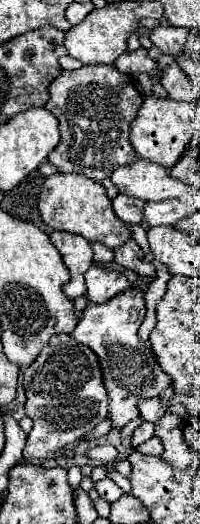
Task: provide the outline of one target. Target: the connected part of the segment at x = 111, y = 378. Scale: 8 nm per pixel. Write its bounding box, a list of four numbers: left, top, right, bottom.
[72,287,172,429]

